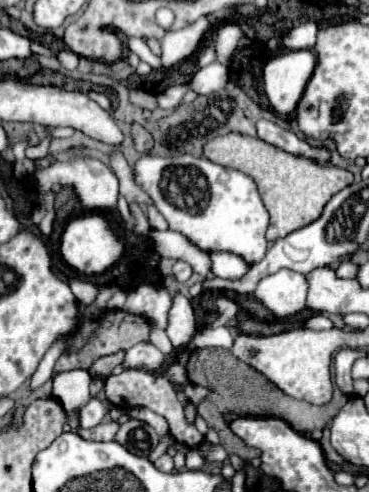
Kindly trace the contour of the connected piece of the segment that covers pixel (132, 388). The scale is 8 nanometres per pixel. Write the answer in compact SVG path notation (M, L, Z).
M123 370L121 374L111 374L105 380L105 394L107 394L109 402L119 406L119 408L129 410L135 406L145 406L145 408L161 414L169 422L171 436L189 448L197 448L205 442L205 436L193 424L185 422L185 410L183 410L181 402L177 400L171 382L165 376L157 376L157 374L151 374L145 370Z

